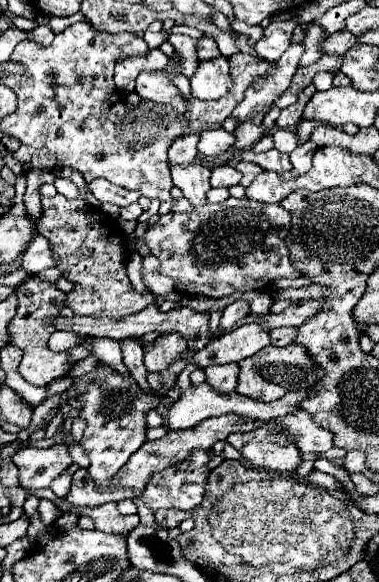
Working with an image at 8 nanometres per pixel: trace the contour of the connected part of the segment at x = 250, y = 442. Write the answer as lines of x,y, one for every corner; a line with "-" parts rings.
264,423
262,427
246,433
230,433
226,441
256,469
264,467
288,473
296,471
302,463
300,449
296,449
292,441
284,441
284,433
280,433
272,423

